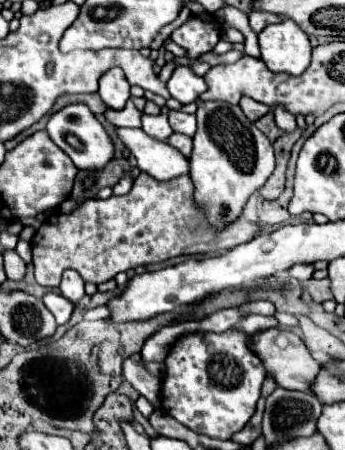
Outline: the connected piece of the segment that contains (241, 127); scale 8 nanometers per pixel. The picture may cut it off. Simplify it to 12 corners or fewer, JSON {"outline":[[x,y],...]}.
{"outline":[[198,103],[194,199],[222,229],[274,171],[262,131]]}

